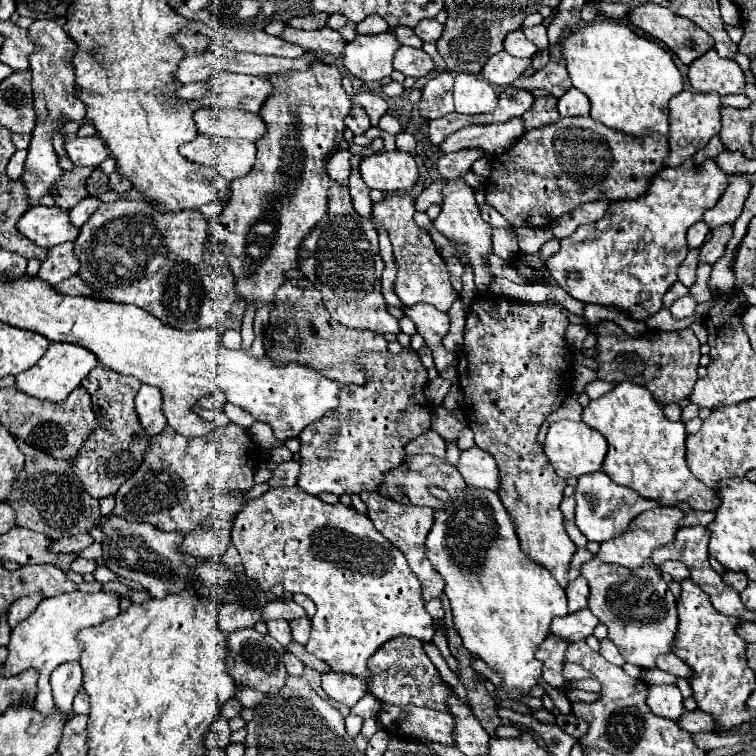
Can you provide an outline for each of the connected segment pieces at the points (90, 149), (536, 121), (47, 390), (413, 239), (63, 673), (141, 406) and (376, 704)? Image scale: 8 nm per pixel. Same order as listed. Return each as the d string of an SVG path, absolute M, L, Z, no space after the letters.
M75 137L65 143L65 151L77 167L99 167L99 163L109 157L109 151L99 137Z
M539 97L539 99L535 99L533 107L523 115L523 121L533 121L533 129L557 123L559 121L557 99L555 97Z
M51 343L45 357L39 359L37 365L33 365L31 369L27 369L25 373L19 373L15 377L15 385L17 389L21 389L25 395L37 397L41 401L51 401L51 403L61 403L67 399L67 395L79 387L81 379L93 369L97 367L97 359L79 345L71 345L71 343Z
M403 193L403 195L387 195L385 201L375 203L373 205L373 221L375 223L383 223L389 231L389 239L393 245L393 255L399 263L399 271L397 271L397 279L395 279L395 293L401 299L401 303L405 307L411 307L415 303L429 303L433 307L437 307L439 311L449 311L449 307L453 305L457 297L457 293L451 287L449 281L449 273L447 273L447 265L443 263L443 259L439 257L431 237L427 231L419 229L417 223L413 221L413 197Z
M69 661L69 663L61 663L61 667L55 667L55 671L51 673L51 687L53 687L53 701L57 703L57 707L67 713L71 713L71 703L73 697L77 695L77 691L83 685L83 669L79 665L79 661Z
M141 385L141 389L135 395L135 411L141 421L141 427L149 437L161 433L167 425L167 419L161 411L161 393L157 387Z
M371 693L361 698L351 709L350 713L359 715L364 720L376 716L380 710L380 702Z

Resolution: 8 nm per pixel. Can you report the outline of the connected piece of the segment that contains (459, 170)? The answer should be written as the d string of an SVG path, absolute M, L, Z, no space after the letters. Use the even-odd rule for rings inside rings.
M471 147L471 149L461 149L455 153L445 153L441 155L441 159L437 161L437 171L441 177L445 179L455 179L465 175L467 171L471 171L473 161L477 161L479 157L483 157L485 151Z

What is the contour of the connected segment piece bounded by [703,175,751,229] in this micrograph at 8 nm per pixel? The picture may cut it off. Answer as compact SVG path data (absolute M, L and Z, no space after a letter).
M729 175L729 185L725 189L725 193L721 195L721 199L717 201L717 205L709 211L705 211L703 221L715 229L723 223L733 223L739 215L741 215L741 207L745 203L745 199L749 197L749 187L751 181L741 177L741 175Z

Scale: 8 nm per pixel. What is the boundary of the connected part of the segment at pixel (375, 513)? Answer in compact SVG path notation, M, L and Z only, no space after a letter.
M363 491L361 499L367 505L367 515L373 521L375 529L379 533L383 533L395 547L401 547L401 551L405 553L405 557L409 561L409 567L413 569L413 573L421 581L423 599L429 601L433 597L439 597L443 593L445 581L441 579L441 575L437 575L437 571L433 569L433 565L429 563L429 559L425 555L425 537L427 537L427 533L429 533L429 529L433 525L433 509L415 507L415 505L399 505L399 503L379 495L377 491Z

